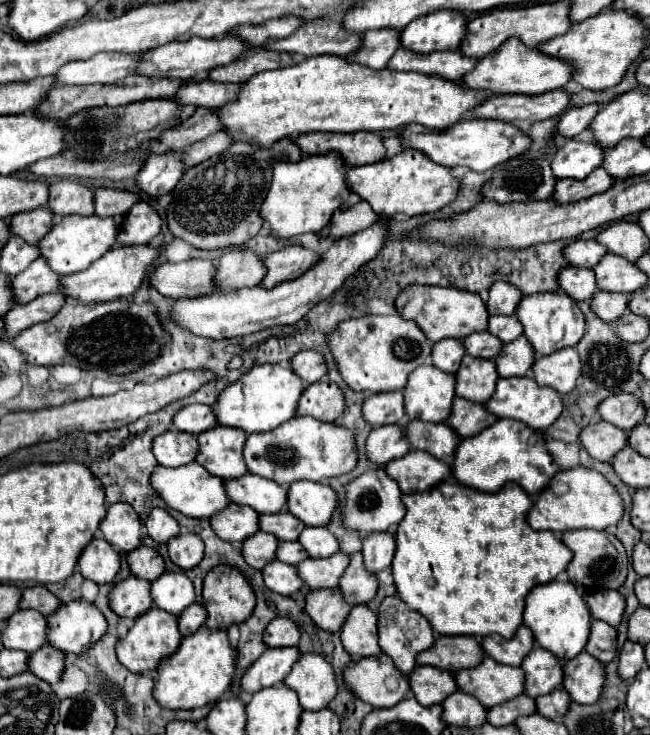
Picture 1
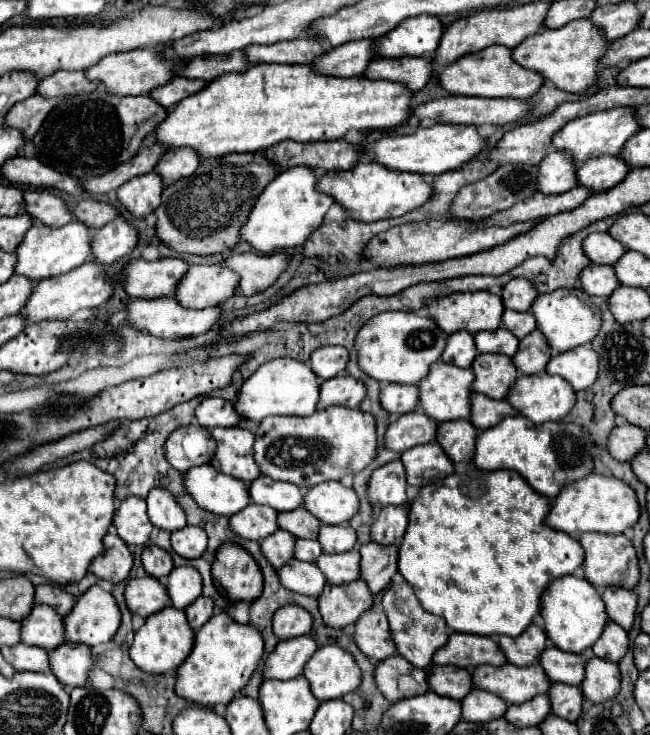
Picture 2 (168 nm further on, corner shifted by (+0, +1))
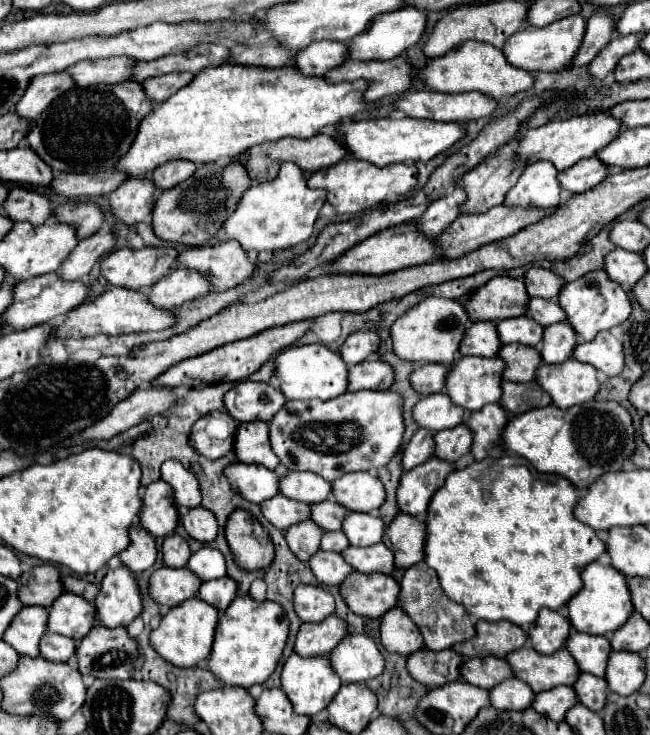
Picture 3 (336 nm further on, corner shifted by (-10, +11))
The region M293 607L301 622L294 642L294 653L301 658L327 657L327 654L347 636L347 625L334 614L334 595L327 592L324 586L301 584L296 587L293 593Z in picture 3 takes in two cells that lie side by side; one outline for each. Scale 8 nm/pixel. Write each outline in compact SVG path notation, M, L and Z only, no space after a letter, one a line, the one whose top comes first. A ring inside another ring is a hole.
M301 584L293 593L293 607L301 623L322 622L335 611L335 598L324 586Z
M331 614L322 622L301 623L299 629L294 642L294 653L301 658L327 657L347 636L347 625L335 614Z

